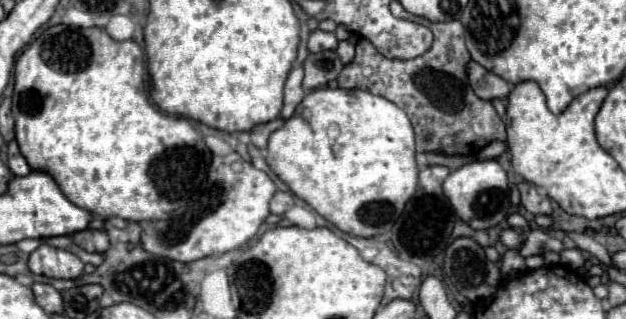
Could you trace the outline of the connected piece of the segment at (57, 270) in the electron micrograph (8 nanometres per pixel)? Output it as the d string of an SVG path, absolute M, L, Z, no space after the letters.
M45 242L29 256L29 270L33 274L43 274L49 278L73 280L73 278L81 276L83 266L85 264L75 254L53 248Z

